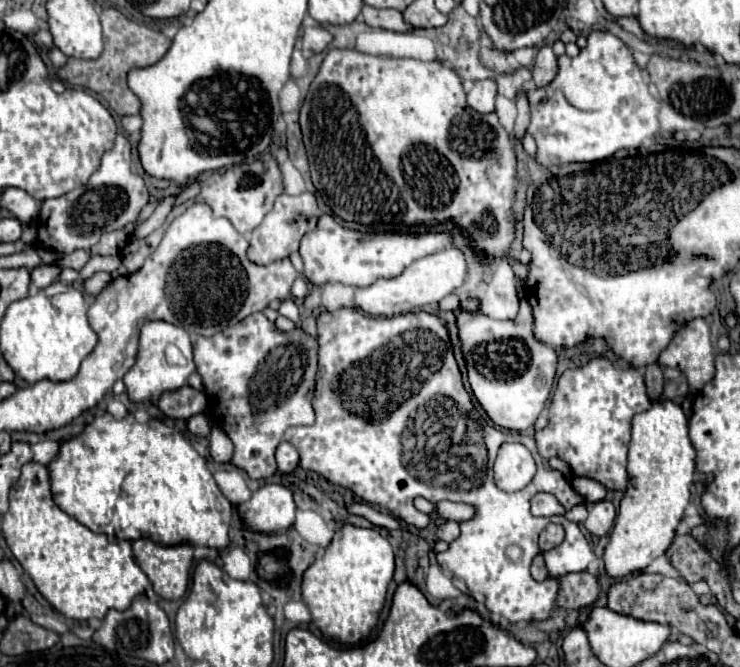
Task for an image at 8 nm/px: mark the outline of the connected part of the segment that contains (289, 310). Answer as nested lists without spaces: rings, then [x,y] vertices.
[[[283,301],[281,307],[279,307],[279,313],[281,313],[283,317],[295,321],[295,323],[299,321],[299,309],[297,309],[297,305],[295,305],[293,301]]]

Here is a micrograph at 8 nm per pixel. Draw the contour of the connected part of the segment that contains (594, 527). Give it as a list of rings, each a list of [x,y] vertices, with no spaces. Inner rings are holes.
[[[599,501],[591,505],[589,517],[583,521],[585,529],[597,537],[607,535],[613,529],[613,523],[615,523],[615,507],[611,501]]]

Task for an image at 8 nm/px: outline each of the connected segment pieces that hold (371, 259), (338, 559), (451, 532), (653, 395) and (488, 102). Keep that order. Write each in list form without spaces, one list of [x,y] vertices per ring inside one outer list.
[[[323,215],[317,229],[301,239],[301,259],[305,265],[305,277],[313,285],[343,283],[353,287],[367,287],[381,277],[395,277],[403,273],[415,259],[429,253],[445,249],[449,245],[449,235],[427,233],[427,235],[367,235],[341,227],[331,215]]]
[[[343,525],[325,549],[323,557],[319,557],[303,575],[303,601],[311,611],[313,625],[325,639],[337,645],[359,645],[371,635],[379,621],[393,571],[393,549],[379,531]]]
[[[445,521],[445,523],[439,525],[439,529],[437,529],[437,539],[451,543],[451,541],[455,541],[457,537],[459,537],[459,523],[457,523],[457,521]]]
[[[649,365],[645,369],[645,385],[647,385],[647,395],[651,401],[657,401],[659,395],[663,393],[663,369],[661,365]]]
[[[493,79],[475,81],[473,89],[467,93],[467,105],[479,113],[491,113],[495,109],[497,83]]]

